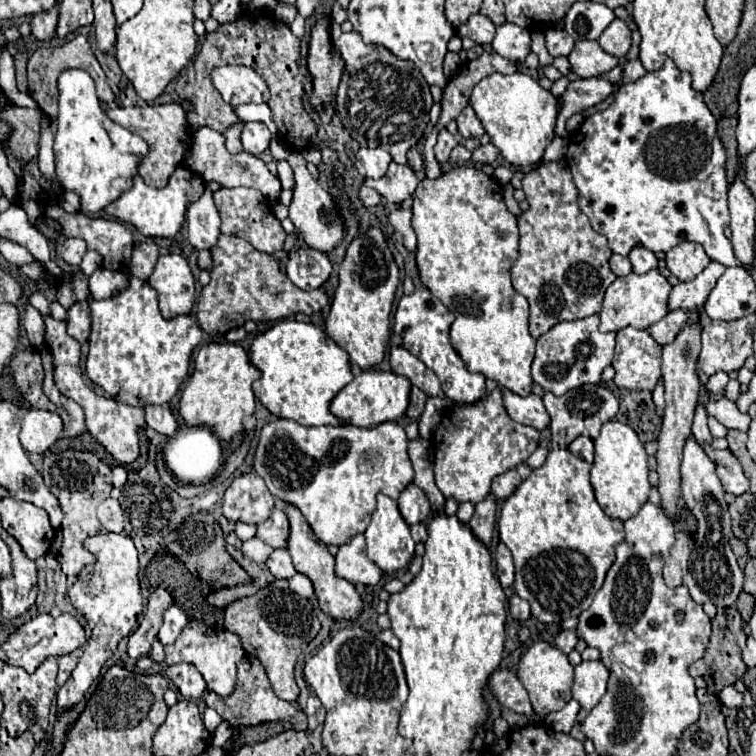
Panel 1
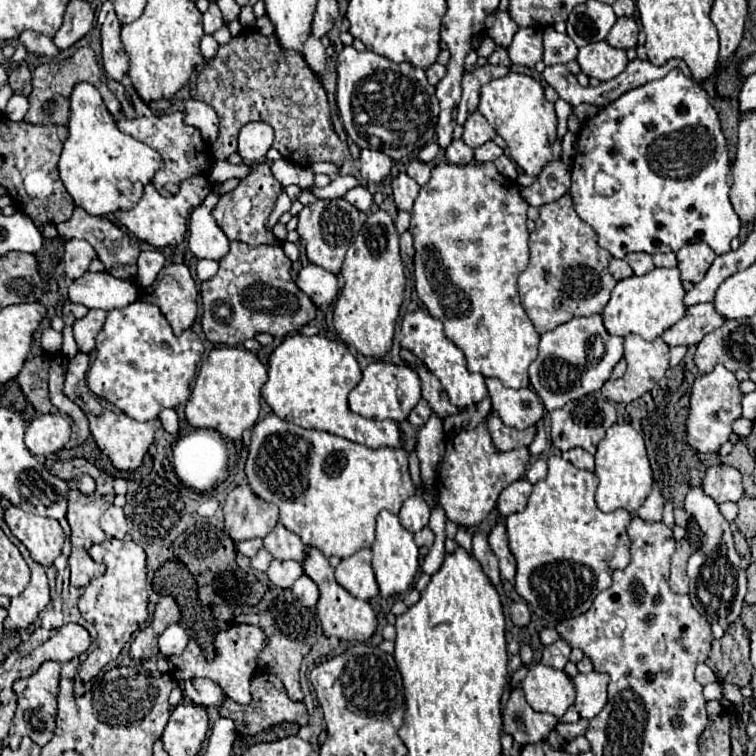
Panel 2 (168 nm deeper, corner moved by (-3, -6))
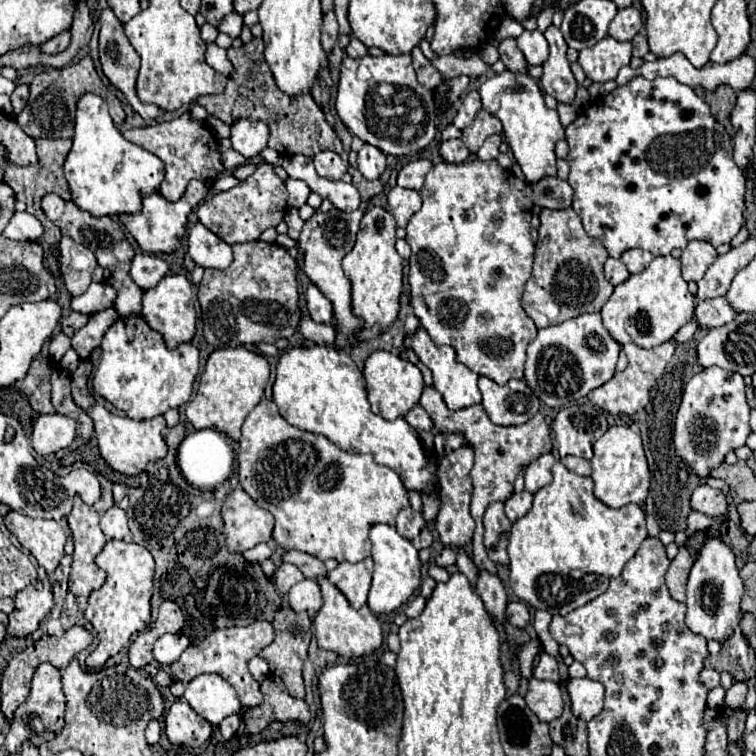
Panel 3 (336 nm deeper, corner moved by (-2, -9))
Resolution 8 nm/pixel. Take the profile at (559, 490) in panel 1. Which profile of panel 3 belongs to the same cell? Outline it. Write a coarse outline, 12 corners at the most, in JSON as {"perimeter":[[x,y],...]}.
{"perimeter":[[553,466],[513,524],[509,580],[551,614],[595,600],[647,538],[637,504]]}

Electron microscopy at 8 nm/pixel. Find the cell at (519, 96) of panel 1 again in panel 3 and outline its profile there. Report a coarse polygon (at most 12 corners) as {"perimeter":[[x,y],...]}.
{"perimeter":[[529,74],[487,78],[483,108],[503,122],[525,180],[557,176],[565,128]]}

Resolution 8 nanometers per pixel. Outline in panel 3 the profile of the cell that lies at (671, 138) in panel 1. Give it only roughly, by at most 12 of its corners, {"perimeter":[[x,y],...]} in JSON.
{"perimeter":[[631,78],[567,128],[619,258],[729,244],[745,176],[693,88]]}

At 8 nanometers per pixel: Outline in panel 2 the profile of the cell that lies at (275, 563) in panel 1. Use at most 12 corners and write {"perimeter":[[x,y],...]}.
{"perimeter":[[298,561],[270,563],[268,579],[282,589],[302,577]]}

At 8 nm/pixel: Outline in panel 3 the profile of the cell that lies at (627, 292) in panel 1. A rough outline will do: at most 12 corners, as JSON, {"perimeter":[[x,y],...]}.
{"perimeter":[[657,256],[601,308],[621,346],[673,340],[695,310],[681,260]]}

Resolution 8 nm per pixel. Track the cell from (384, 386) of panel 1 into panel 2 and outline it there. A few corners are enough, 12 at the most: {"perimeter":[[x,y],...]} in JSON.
{"perimeter":[[372,363],[348,407],[368,419],[408,419],[420,379],[406,365]]}

